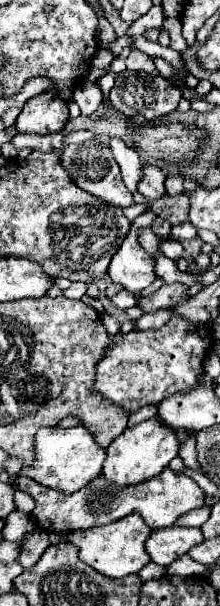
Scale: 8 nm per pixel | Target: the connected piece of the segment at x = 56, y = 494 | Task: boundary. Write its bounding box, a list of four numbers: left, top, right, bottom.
[16,469,204,533]

